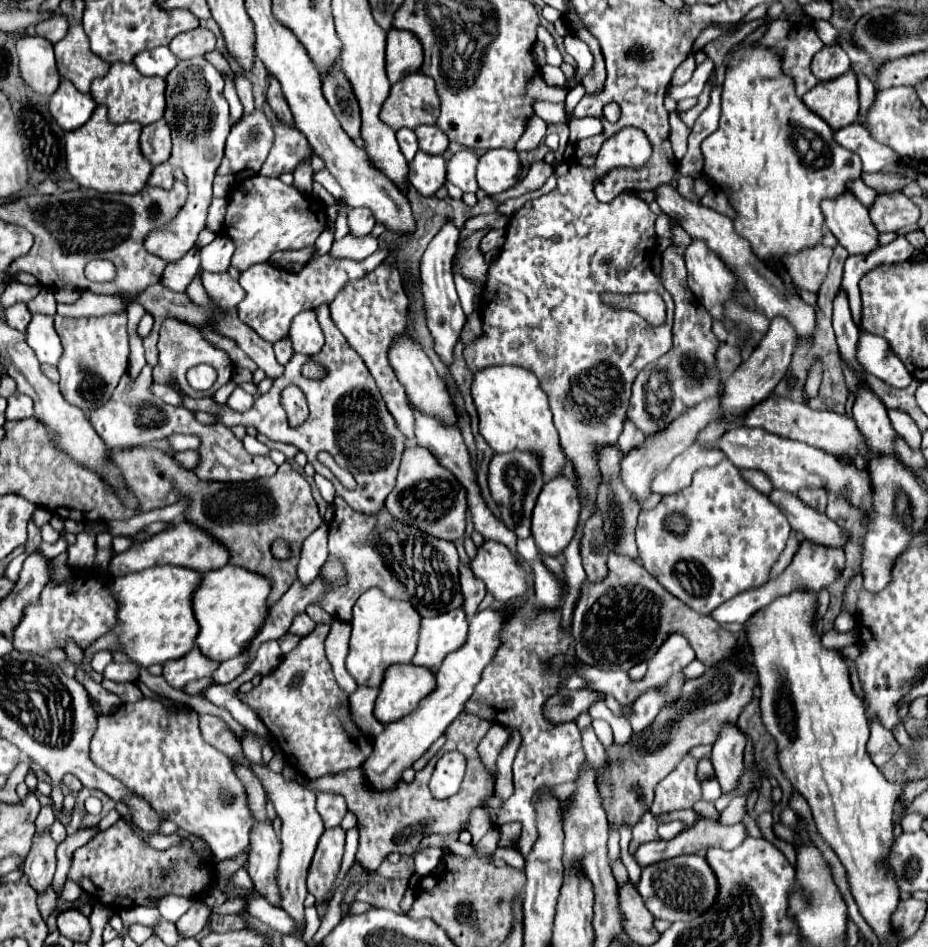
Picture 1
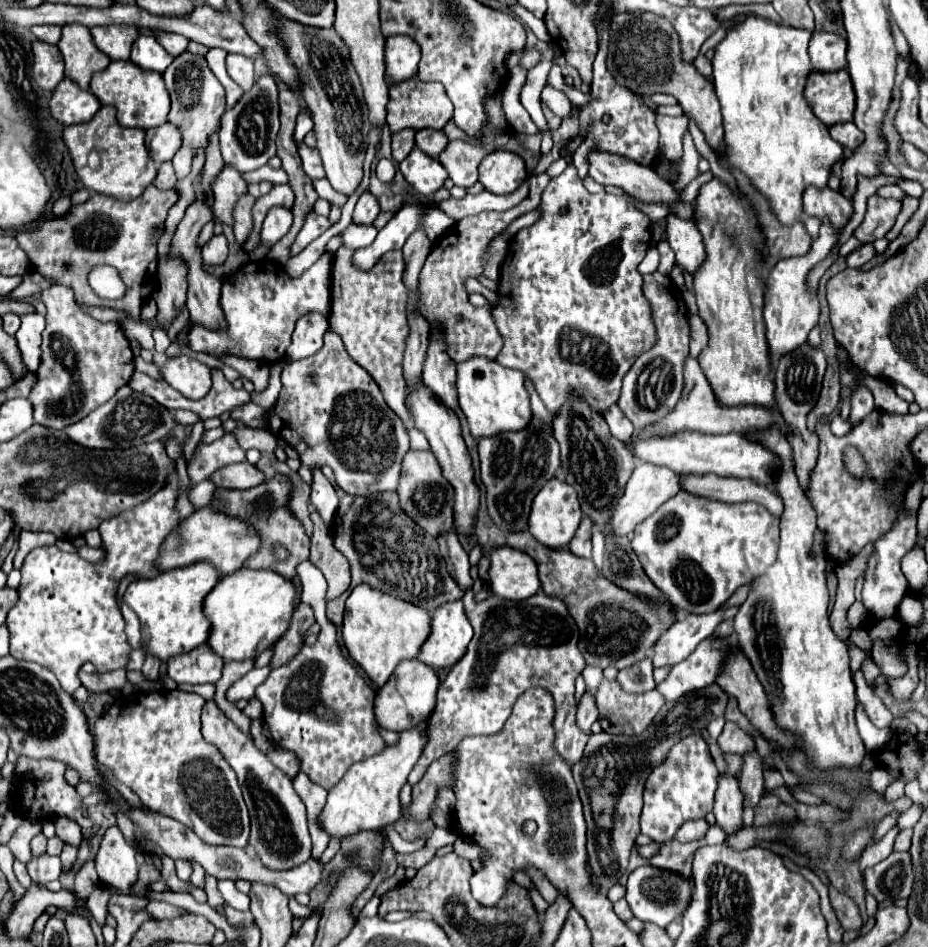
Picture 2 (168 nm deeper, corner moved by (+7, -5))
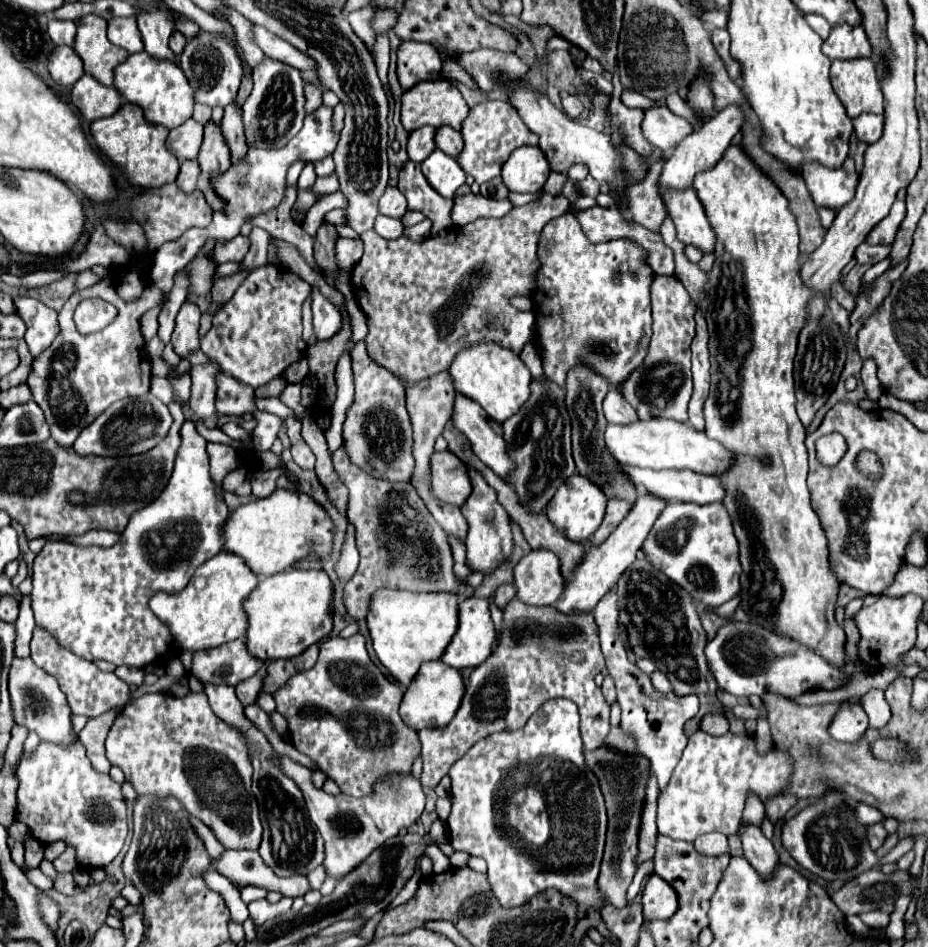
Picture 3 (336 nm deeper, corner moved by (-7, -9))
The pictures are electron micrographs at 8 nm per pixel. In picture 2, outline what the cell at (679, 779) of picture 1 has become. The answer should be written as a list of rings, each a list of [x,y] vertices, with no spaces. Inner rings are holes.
[[[694,733],[678,741],[666,755],[666,761],[656,765],[644,787],[644,809],[640,815],[642,833],[664,843],[672,841],[676,831],[690,819],[704,819],[714,807],[714,793],[718,789],[718,769],[708,753],[706,741]]]

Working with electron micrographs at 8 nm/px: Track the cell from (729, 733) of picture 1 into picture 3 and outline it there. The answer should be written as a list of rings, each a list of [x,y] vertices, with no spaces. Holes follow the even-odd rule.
[[[742,823],[742,851],[744,857],[750,861],[750,865],[762,875],[768,877],[768,873],[774,871],[774,867],[778,865],[778,855],[772,847],[772,843],[764,837],[762,829],[758,825],[744,825]]]

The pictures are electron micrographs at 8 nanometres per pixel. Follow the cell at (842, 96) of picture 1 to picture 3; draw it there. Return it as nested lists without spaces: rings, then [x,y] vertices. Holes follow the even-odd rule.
[[[870,57],[832,61],[830,83],[850,119],[862,113],[882,115],[884,99],[880,95],[876,63]]]

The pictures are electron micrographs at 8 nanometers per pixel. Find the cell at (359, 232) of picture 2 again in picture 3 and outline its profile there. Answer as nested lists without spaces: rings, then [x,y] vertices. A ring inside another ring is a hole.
[[[378,215],[376,217],[376,223],[374,223],[374,231],[378,235],[382,235],[382,239],[398,239],[402,235],[404,227],[402,227],[402,221],[400,219]]]

